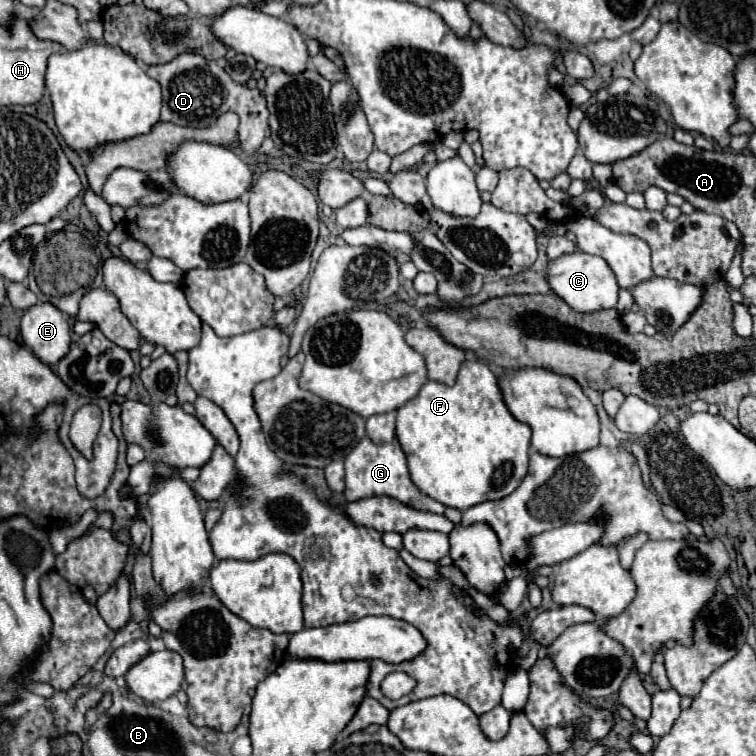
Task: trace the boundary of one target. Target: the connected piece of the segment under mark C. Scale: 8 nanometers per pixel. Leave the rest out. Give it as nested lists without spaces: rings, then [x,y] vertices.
[[[573,252],[557,260],[549,260],[547,272],[549,272],[549,284],[553,292],[577,312],[595,312],[595,310],[617,306],[619,284],[609,264],[599,256],[591,256],[585,252]]]

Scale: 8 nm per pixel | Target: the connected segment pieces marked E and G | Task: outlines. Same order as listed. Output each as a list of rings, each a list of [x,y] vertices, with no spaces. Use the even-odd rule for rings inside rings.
[[[39,302],[23,312],[21,336],[41,362],[55,366],[69,352],[71,326],[59,308]]]
[[[367,436],[347,454],[345,458],[345,498],[347,500],[359,500],[359,498],[367,498],[367,496],[393,496],[399,502],[415,508],[415,510],[425,510],[425,512],[433,512],[433,514],[443,514],[445,506],[437,500],[433,500],[431,496],[423,494],[411,480],[409,468],[407,468],[407,458],[405,452],[399,444],[399,440],[391,440],[387,444],[373,444]]]

